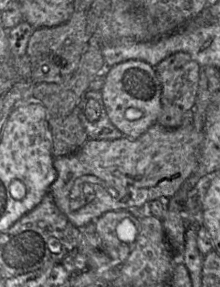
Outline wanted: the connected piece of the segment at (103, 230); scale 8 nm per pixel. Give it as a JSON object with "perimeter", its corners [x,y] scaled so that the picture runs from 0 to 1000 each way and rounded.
{"perimeter":[[[586,732],[491,735],[427,774],[359,794],[368,822],[350,868],[395,899],[395,937],[536,937],[577,906],[605,847],[582,850],[545,840],[527,815],[527,791],[564,763],[586,763],[623,787],[632,812],[636,763],[605,753]]]}

